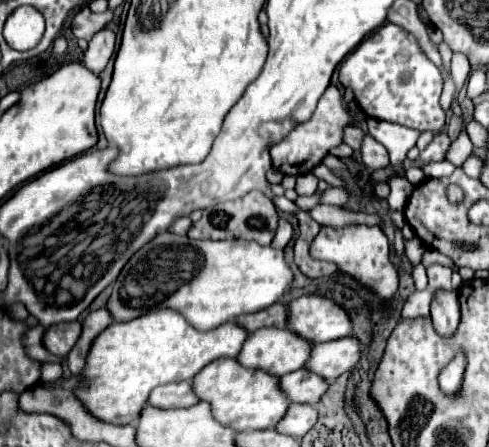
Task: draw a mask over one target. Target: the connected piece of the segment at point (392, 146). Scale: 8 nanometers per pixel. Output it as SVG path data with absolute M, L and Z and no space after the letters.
M367 117L367 131L381 145L385 145L385 149L389 151L391 167L395 169L395 173L399 177L403 177L405 175L403 161L407 157L407 151L411 147L415 147L419 131L409 129L409 127L401 127L397 123L387 123L387 121L379 121L379 119L371 119L371 117Z

